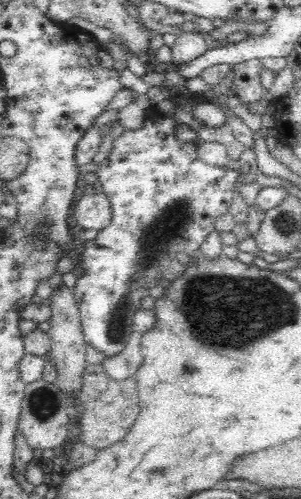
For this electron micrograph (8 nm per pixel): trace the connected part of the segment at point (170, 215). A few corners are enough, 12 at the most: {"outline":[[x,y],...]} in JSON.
{"outline":[[151,106],[95,171],[111,223],[73,292],[84,340],[125,349],[149,288],[183,275],[240,173]]}

